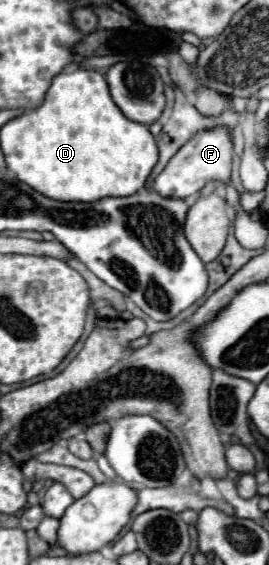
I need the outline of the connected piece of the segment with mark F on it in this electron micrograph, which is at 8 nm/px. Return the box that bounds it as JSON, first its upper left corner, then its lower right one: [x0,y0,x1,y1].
[153,126,233,198]

